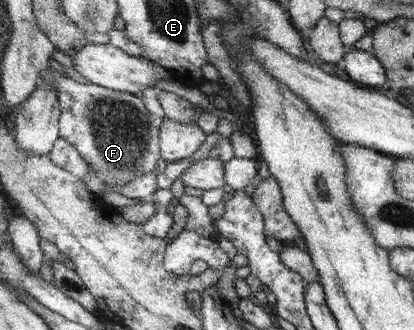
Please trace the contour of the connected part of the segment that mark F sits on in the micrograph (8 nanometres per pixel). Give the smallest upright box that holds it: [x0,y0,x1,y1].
[41,68,160,187]

